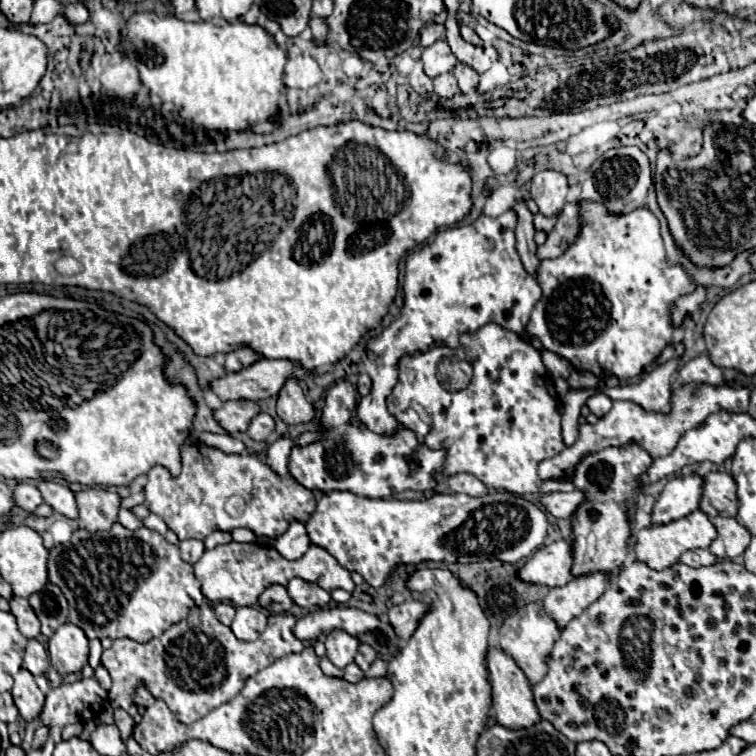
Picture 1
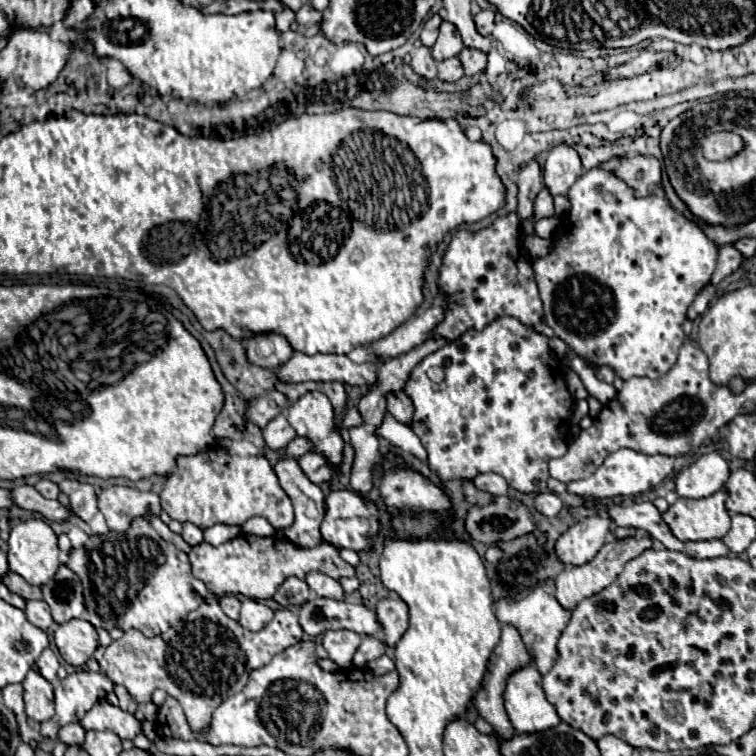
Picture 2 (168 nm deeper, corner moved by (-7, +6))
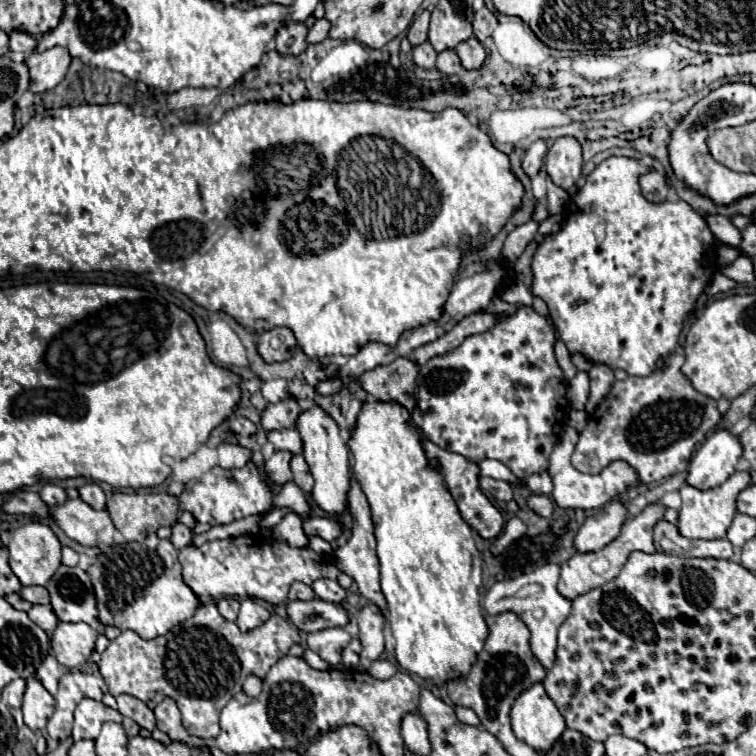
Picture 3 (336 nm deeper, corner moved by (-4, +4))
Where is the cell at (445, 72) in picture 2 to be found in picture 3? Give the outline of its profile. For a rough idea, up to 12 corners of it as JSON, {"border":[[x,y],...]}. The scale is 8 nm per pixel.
{"border":[[455,50],[437,54],[437,70],[445,76],[463,70]]}

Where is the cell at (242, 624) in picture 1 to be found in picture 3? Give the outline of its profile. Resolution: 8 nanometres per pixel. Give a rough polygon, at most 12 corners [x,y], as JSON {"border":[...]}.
{"border":[[247,598],[241,602],[237,626],[243,632],[261,626],[271,614]]}

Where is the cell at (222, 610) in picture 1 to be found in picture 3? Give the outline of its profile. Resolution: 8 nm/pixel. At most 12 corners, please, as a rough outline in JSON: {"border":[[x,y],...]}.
{"border":[[221,598],[217,608],[225,620],[235,620],[239,602]]}

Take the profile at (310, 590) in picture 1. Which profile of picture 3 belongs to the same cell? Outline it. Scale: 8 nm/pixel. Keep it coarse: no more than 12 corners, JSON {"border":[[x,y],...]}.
{"border":[[315,580],[311,588],[325,602],[347,594],[337,580]]}

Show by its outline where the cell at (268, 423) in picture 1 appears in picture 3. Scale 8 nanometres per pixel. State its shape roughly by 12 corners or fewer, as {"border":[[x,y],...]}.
{"border":[[295,428],[271,430],[267,438],[275,450],[299,454],[301,436]]}

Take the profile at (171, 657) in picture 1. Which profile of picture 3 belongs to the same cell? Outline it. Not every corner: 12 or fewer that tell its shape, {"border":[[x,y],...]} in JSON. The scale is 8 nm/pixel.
{"border":[[215,602],[165,636],[123,630],[101,654],[113,696],[173,698],[219,736],[249,674],[299,642],[273,614],[251,632]]}

